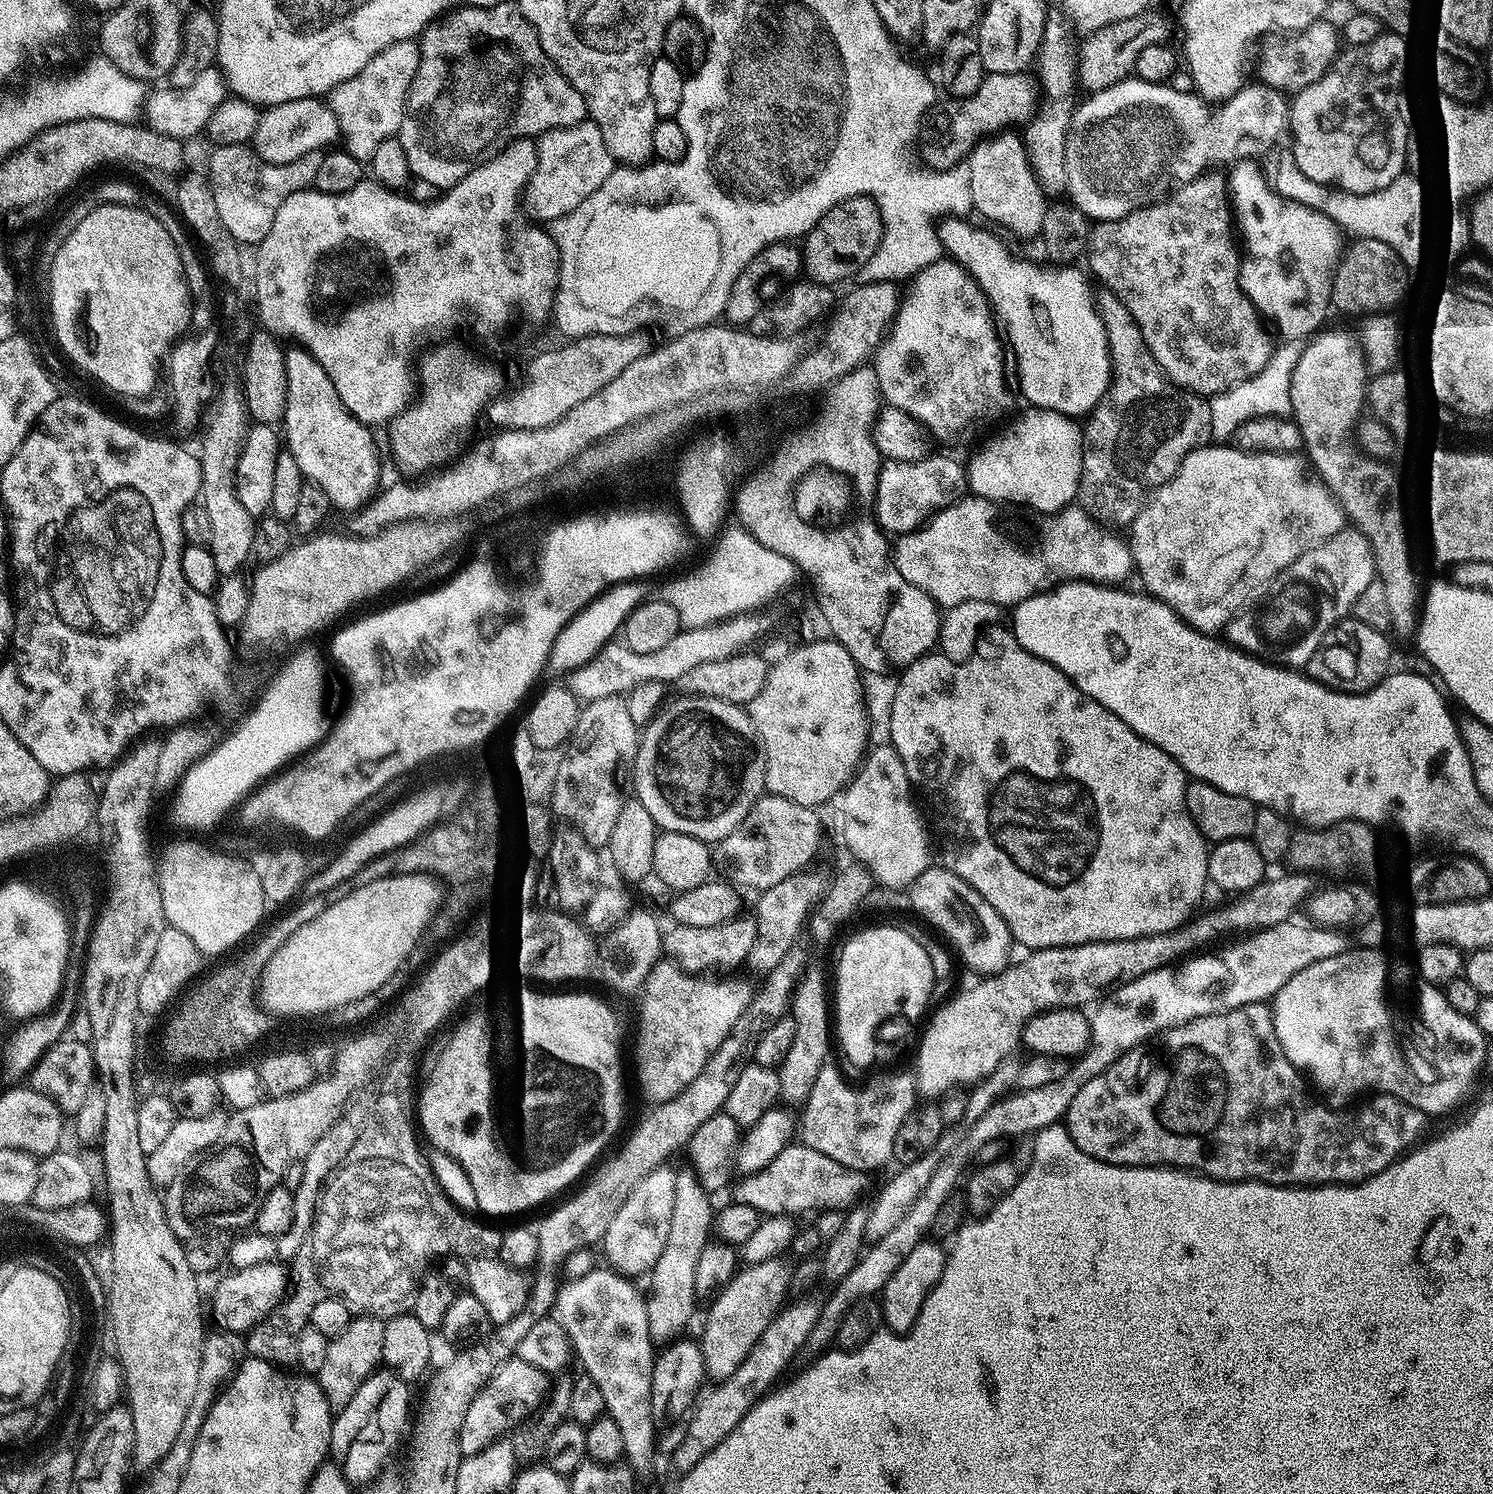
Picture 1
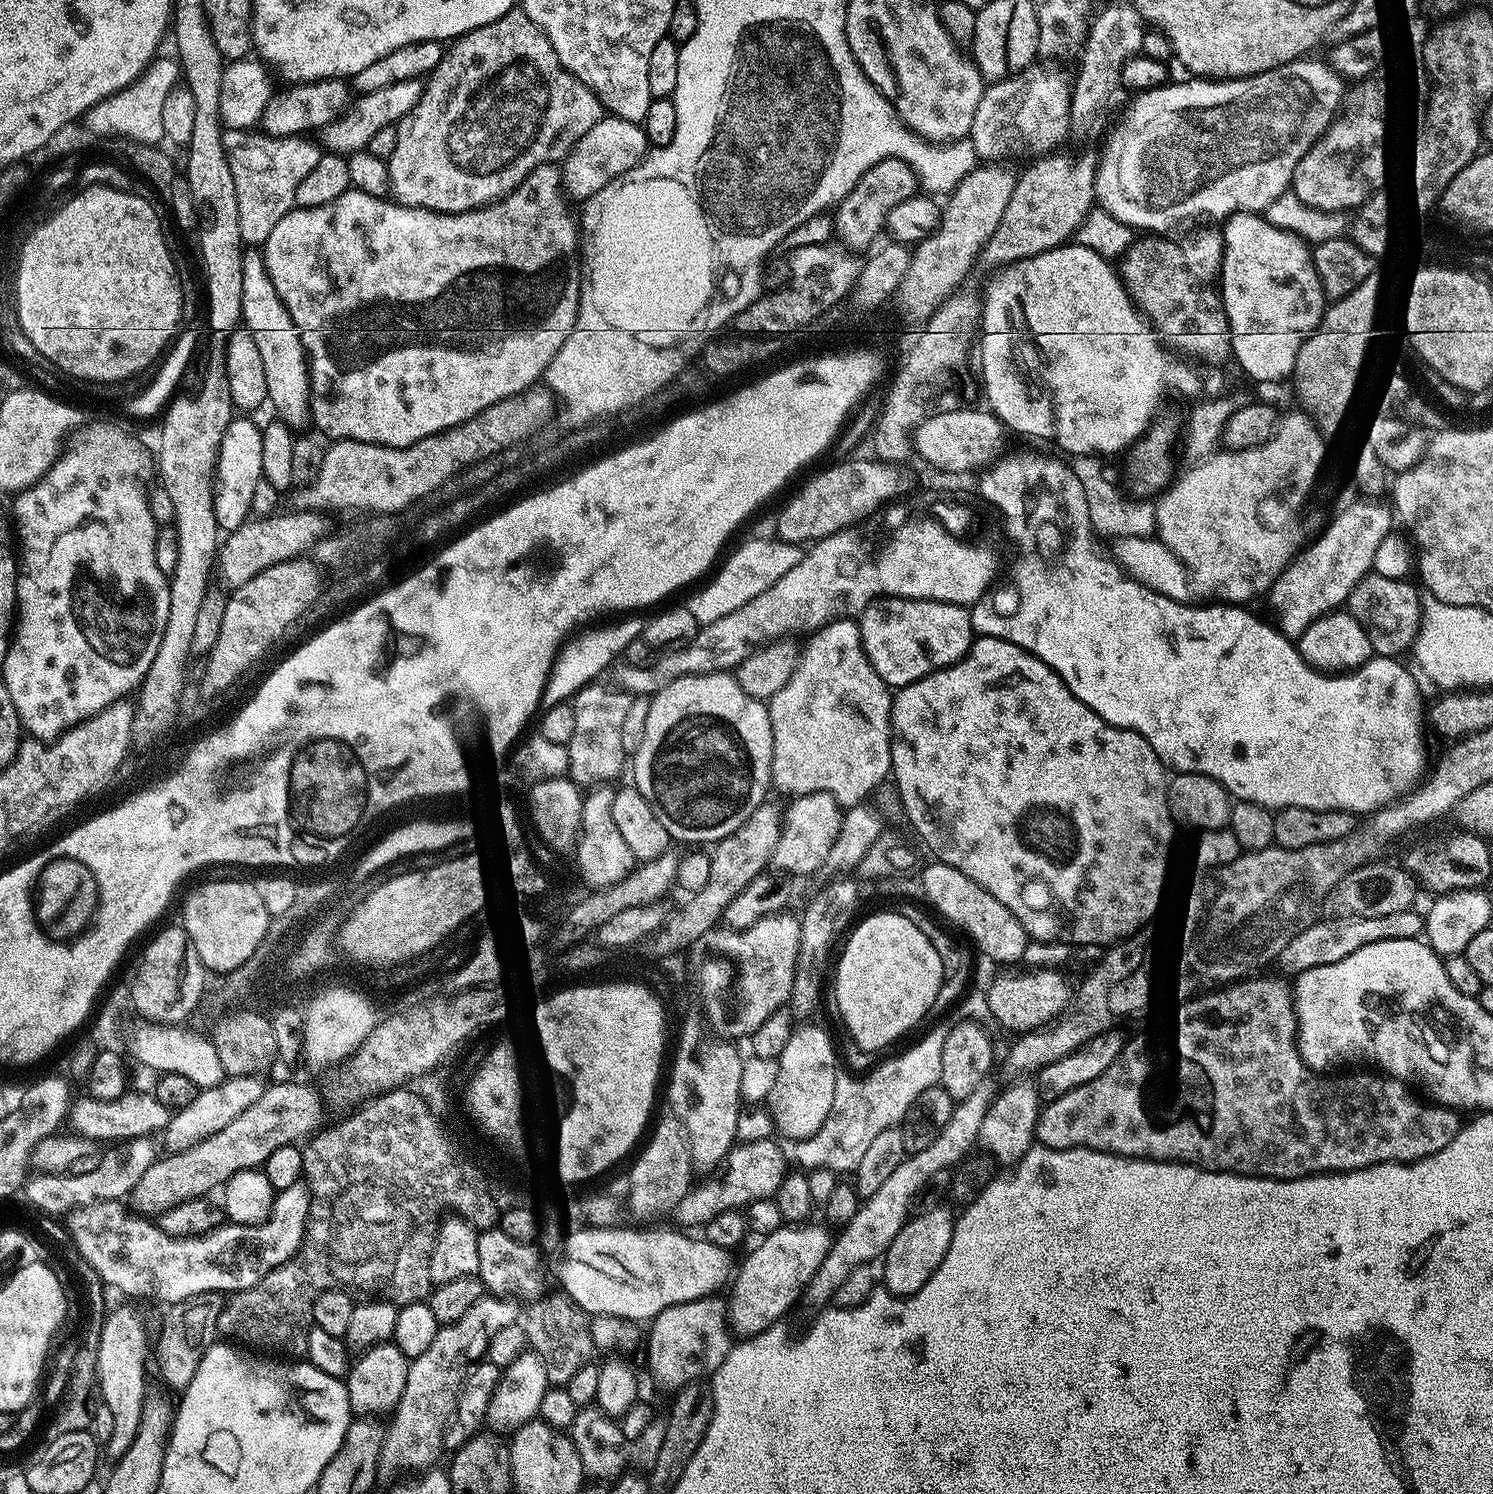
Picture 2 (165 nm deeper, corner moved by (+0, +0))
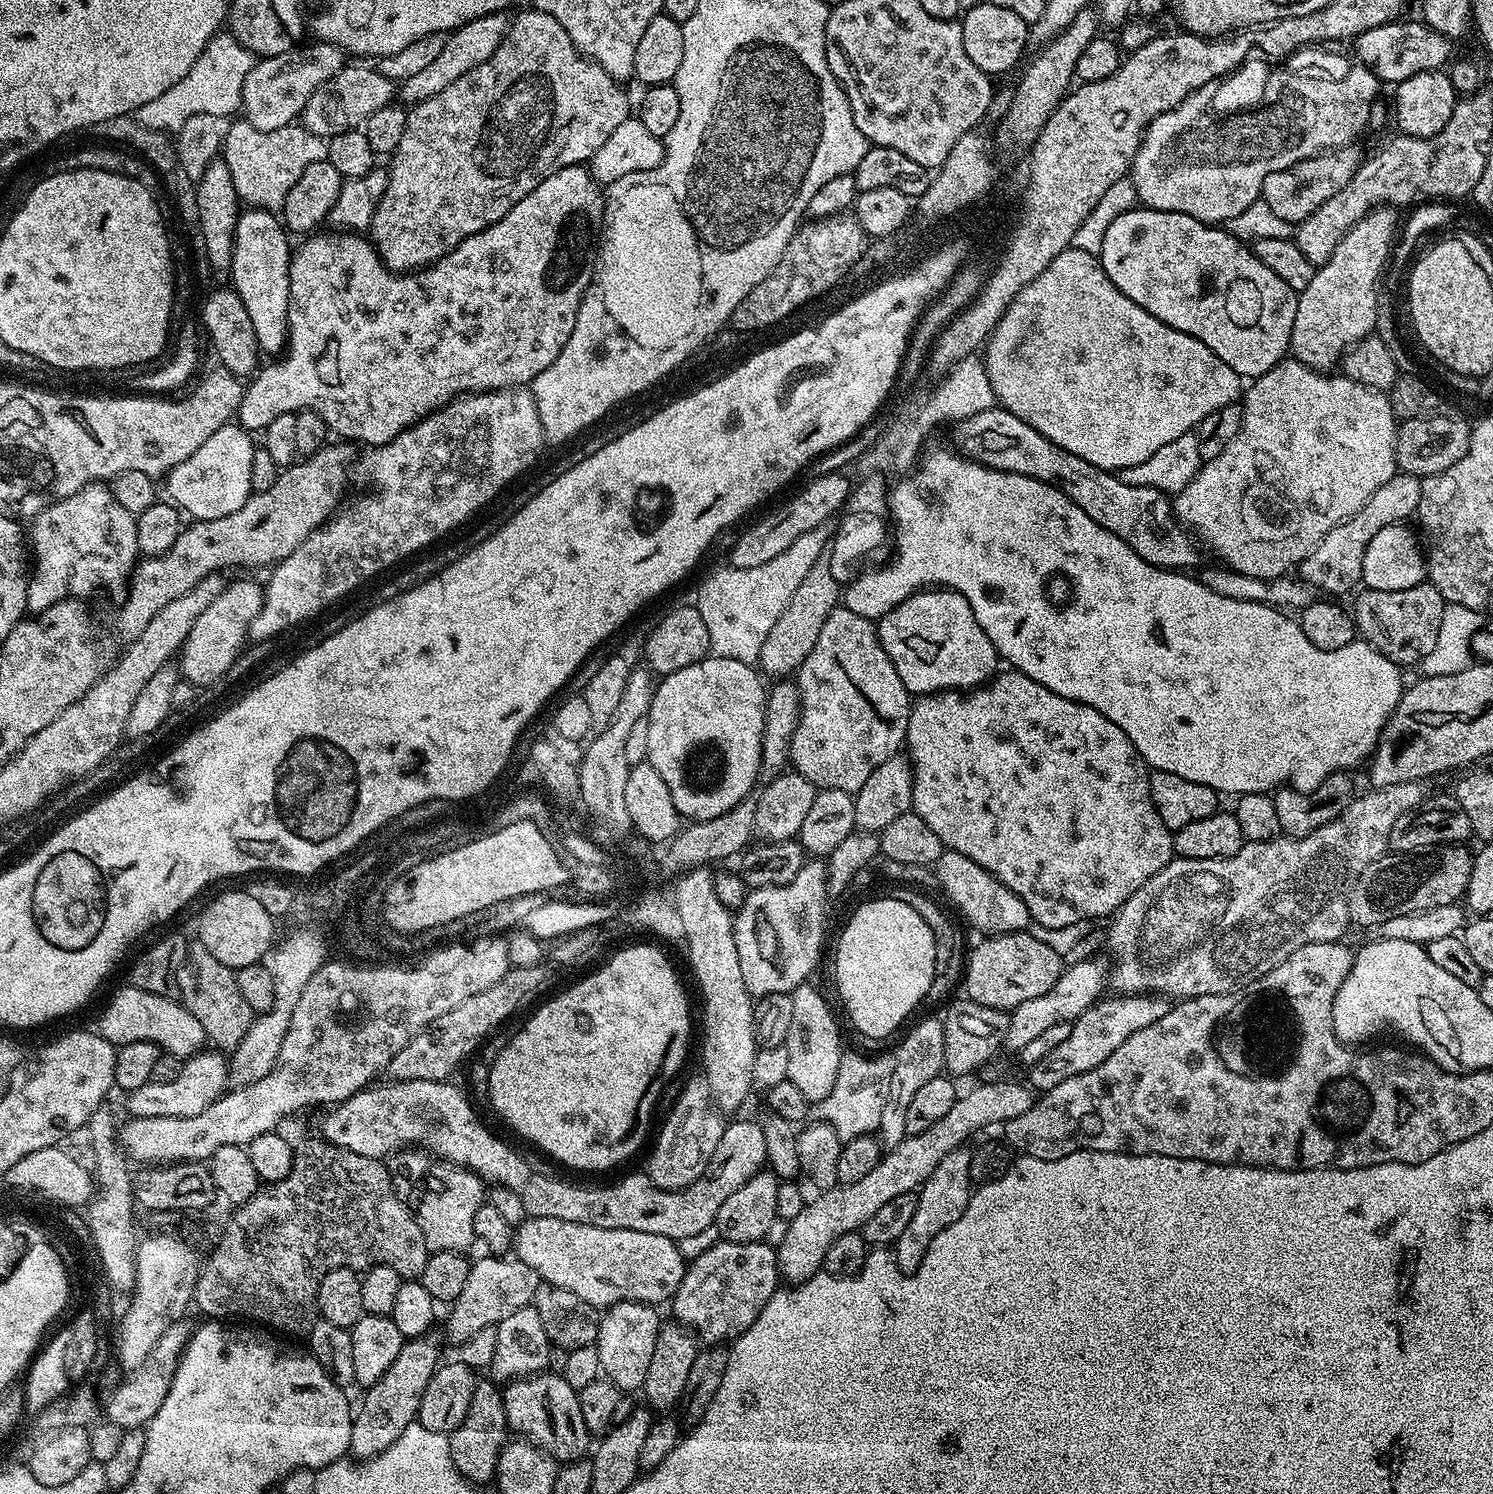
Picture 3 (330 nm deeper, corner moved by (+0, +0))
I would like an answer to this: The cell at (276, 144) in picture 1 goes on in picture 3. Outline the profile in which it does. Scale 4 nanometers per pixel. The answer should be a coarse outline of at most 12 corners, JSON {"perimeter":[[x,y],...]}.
{"perimeter":[[504,12],[447,33],[438,58],[399,85],[408,106],[482,66],[508,33]]}

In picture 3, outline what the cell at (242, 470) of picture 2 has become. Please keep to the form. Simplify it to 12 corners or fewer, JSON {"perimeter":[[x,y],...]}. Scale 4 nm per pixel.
{"perimeter":[[223,424],[166,474],[192,520],[234,514],[252,495],[257,445]]}

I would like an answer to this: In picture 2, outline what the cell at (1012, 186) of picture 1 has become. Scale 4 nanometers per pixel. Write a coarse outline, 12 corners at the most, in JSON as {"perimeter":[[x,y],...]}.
{"perimeter":[[1029,66],[984,89],[977,157],[1039,158],[1068,138],[1069,81]]}

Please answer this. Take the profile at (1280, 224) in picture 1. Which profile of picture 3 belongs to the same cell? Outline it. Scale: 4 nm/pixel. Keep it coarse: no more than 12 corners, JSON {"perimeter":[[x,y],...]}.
{"perimeter":[[1136,206],[1104,273],[1241,378],[1292,342],[1298,294],[1223,227]]}

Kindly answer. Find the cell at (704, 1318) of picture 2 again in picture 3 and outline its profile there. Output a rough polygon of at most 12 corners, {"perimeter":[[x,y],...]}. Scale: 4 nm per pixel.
{"perimeter":[[717,1239],[670,1307],[705,1345],[740,1336],[781,1283],[768,1242]]}

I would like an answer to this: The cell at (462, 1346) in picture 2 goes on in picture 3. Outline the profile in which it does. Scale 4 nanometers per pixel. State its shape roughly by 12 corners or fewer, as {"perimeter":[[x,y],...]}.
{"perimeter":[[521,1260],[471,1263],[452,1302],[454,1344],[531,1305],[542,1283]]}

